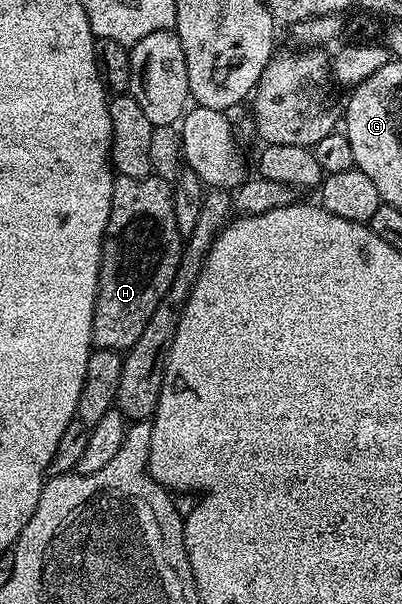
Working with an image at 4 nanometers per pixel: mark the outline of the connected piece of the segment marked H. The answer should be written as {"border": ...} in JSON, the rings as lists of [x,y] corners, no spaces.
{"border":[[[124,174],[116,177],[111,211],[107,217],[107,230],[103,233],[99,291],[93,312],[91,341],[98,349],[126,352],[133,344],[137,344],[141,332],[145,332],[145,324],[149,324],[149,316],[153,316],[157,304],[161,304],[161,296],[169,292],[169,284],[173,284],[184,244],[184,239],[177,232],[177,220],[173,212],[174,195],[172,183],[163,178],[134,178]]]}

